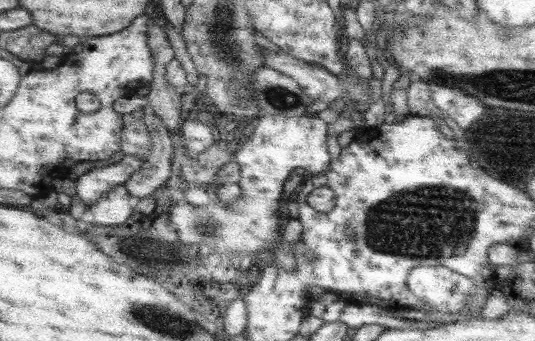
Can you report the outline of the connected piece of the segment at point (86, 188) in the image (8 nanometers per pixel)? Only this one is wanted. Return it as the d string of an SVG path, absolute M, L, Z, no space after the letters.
M125 155L114 164L93 168L75 179L76 195L90 207L92 203L99 201L104 193L110 189L124 184L131 175L143 169L146 159Z

